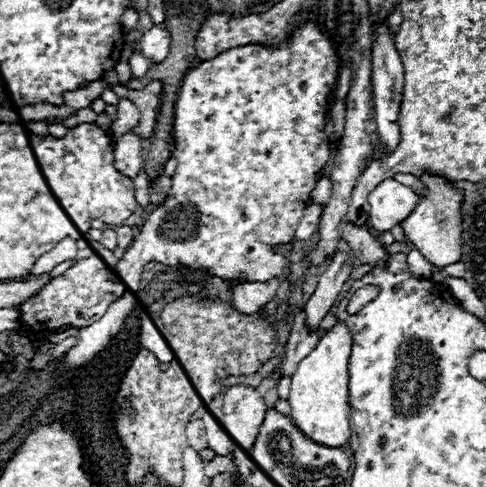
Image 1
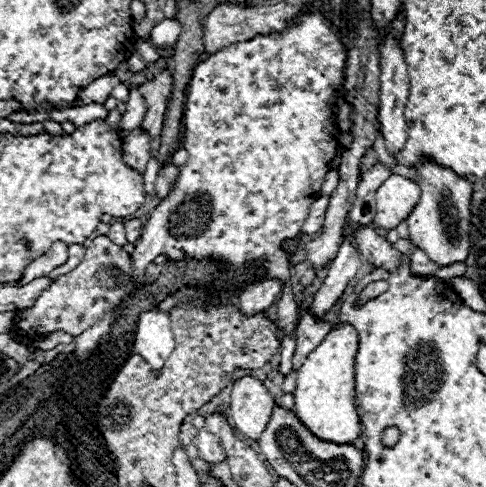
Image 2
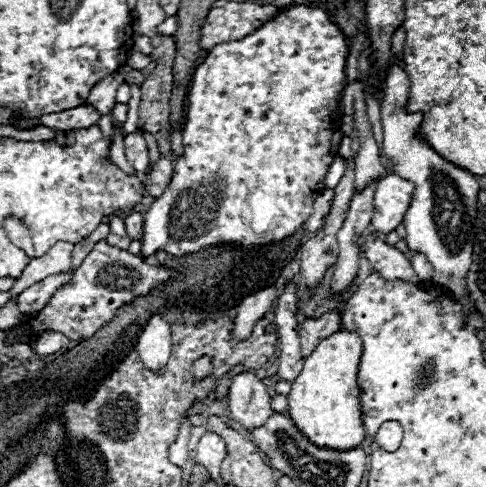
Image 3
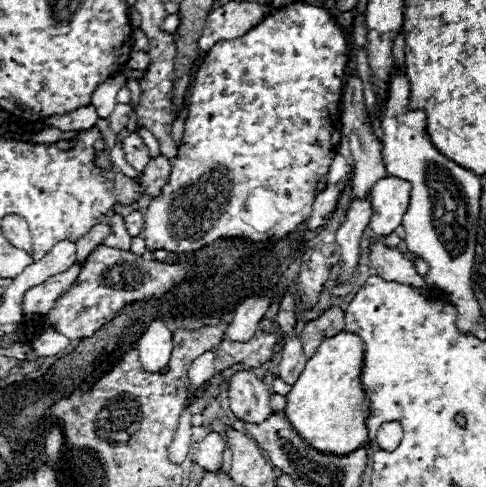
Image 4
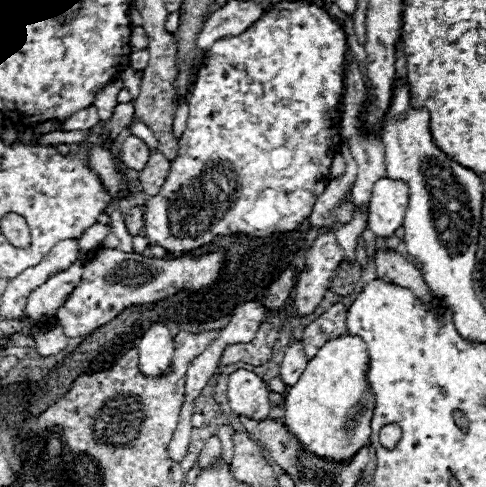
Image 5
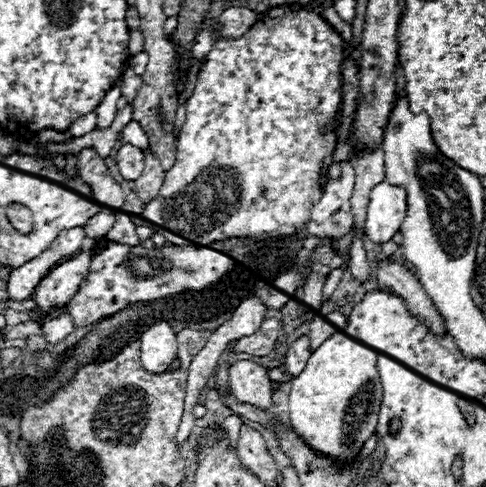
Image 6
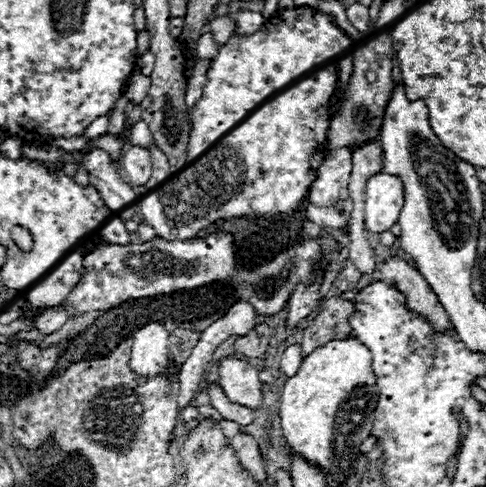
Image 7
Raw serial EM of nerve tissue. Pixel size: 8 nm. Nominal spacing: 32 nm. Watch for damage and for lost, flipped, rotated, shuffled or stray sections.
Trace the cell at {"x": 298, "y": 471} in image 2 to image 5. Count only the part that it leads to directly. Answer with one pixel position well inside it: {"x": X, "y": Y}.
{"x": 322, "y": 486}

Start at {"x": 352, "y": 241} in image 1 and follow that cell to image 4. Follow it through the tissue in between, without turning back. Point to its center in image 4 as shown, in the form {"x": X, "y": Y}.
{"x": 391, "y": 266}

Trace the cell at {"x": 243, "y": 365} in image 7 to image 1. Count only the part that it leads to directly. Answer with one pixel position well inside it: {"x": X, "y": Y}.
{"x": 244, "y": 409}

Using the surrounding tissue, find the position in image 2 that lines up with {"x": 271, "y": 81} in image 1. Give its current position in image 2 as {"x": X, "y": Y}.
{"x": 278, "y": 77}

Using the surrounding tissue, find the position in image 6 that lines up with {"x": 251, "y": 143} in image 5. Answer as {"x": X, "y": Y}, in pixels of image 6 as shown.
{"x": 247, "y": 152}

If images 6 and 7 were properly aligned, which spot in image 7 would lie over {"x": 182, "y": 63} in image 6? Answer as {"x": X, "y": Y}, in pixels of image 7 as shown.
{"x": 189, "y": 64}

